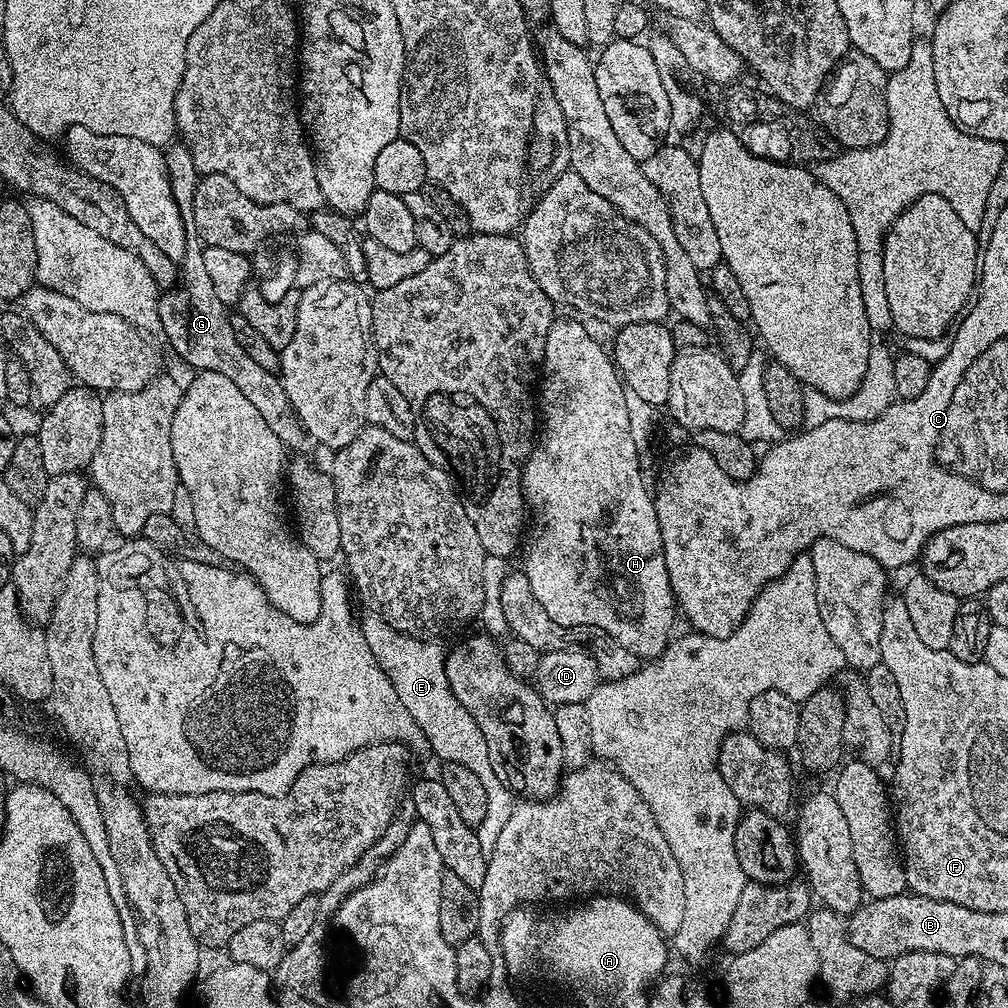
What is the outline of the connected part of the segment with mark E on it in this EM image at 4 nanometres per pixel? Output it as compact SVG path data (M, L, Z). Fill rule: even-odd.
M364 614L358 620L362 634L366 638L366 646L370 646L370 654L382 666L386 678L394 686L398 694L401 709L424 732L427 747L437 756L437 761L458 762L458 766L467 766L476 777L482 778L482 786L486 786L486 818L475 825L478 842L482 842L482 850L491 854L498 838L502 835L502 826L510 822L510 814L514 807L514 793L504 784L502 778L494 770L490 762L490 750L486 746L486 738L482 738L482 730L478 722L470 716L466 706L458 700L448 685L444 664L445 649L440 649L435 639L407 636L404 632L396 632L394 626L382 622L382 618Z

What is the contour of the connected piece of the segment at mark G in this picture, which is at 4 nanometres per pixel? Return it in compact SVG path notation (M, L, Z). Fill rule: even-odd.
M190 234L186 238L186 254L183 260L179 261L178 272L178 283L169 287L160 297L160 329L163 336L165 335L168 338L169 346L177 352L175 355L179 359L185 360L194 369L222 374L224 377L230 378L230 382L234 382L234 386L238 386L238 390L242 390L244 397L257 408L258 414L262 414L262 418L266 418L270 430L274 430L274 434L278 434L278 438L284 444L285 449L292 450L292 448L302 447L306 442L309 443L310 437L304 431L300 420L295 414L290 414L286 390L279 375L258 366L257 362L254 362L254 359L250 358L245 350L242 350L237 339L234 338L234 329L230 324L229 305L223 304L218 299L218 294L214 294L214 286L206 275L204 248L199 236Z

